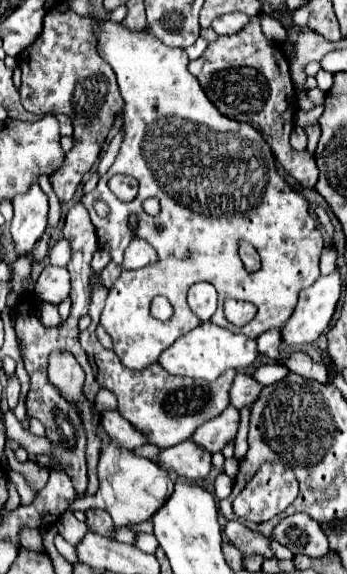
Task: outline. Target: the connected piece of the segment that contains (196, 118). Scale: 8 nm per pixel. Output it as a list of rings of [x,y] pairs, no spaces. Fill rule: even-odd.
[[[93,17],[93,19],[97,19],[99,23],[99,27],[95,29],[99,55],[113,67],[121,95],[125,99],[125,107],[123,107],[123,141],[115,157],[115,163],[99,179],[97,187],[83,197],[83,205],[89,211],[91,221],[97,229],[99,249],[103,249],[105,245],[107,253],[117,265],[123,263],[123,253],[129,247],[129,243],[137,239],[135,233],[139,233],[139,239],[151,243],[159,253],[159,261],[155,265],[145,265],[143,269],[133,269],[133,271],[129,269],[121,271],[119,279],[109,289],[109,297],[101,313],[101,325],[113,337],[115,353],[129,369],[145,369],[147,365],[157,363],[159,355],[165,349],[169,349],[175,339],[189,333],[201,323],[201,319],[187,305],[187,291],[193,283],[199,281],[211,283],[219,293],[219,307],[211,317],[215,325],[235,333],[243,333],[251,339],[257,339],[263,331],[271,327],[281,329],[297,305],[299,291],[313,285],[313,281],[317,281],[319,277],[319,257],[323,251],[323,237],[319,233],[317,221],[309,215],[307,199],[301,193],[293,191],[279,177],[273,153],[255,127],[251,127],[249,123],[233,121],[215,109],[215,105],[207,99],[205,91],[201,89],[199,81],[189,73],[187,69],[189,59],[183,49],[167,47],[153,33],[131,31],[121,23],[111,21],[109,17],[105,19]],[[117,173],[131,175],[139,181],[139,195],[131,201],[131,213],[129,213],[129,203],[119,201],[107,187],[107,181]],[[149,197],[157,197],[161,201],[161,213],[157,217],[146,214],[142,209],[143,201]],[[97,201],[103,201],[109,207],[109,213],[105,217],[99,217],[95,213],[93,205]],[[131,215],[137,215],[137,229],[133,231],[129,227]],[[241,239],[251,243],[261,255],[261,269],[255,273],[247,271],[237,255],[237,245]],[[157,295],[167,297],[175,307],[175,315],[169,323],[155,319],[150,313],[150,304]],[[229,297],[257,305],[259,311],[255,319],[239,329],[231,325],[223,315],[223,303]]]

